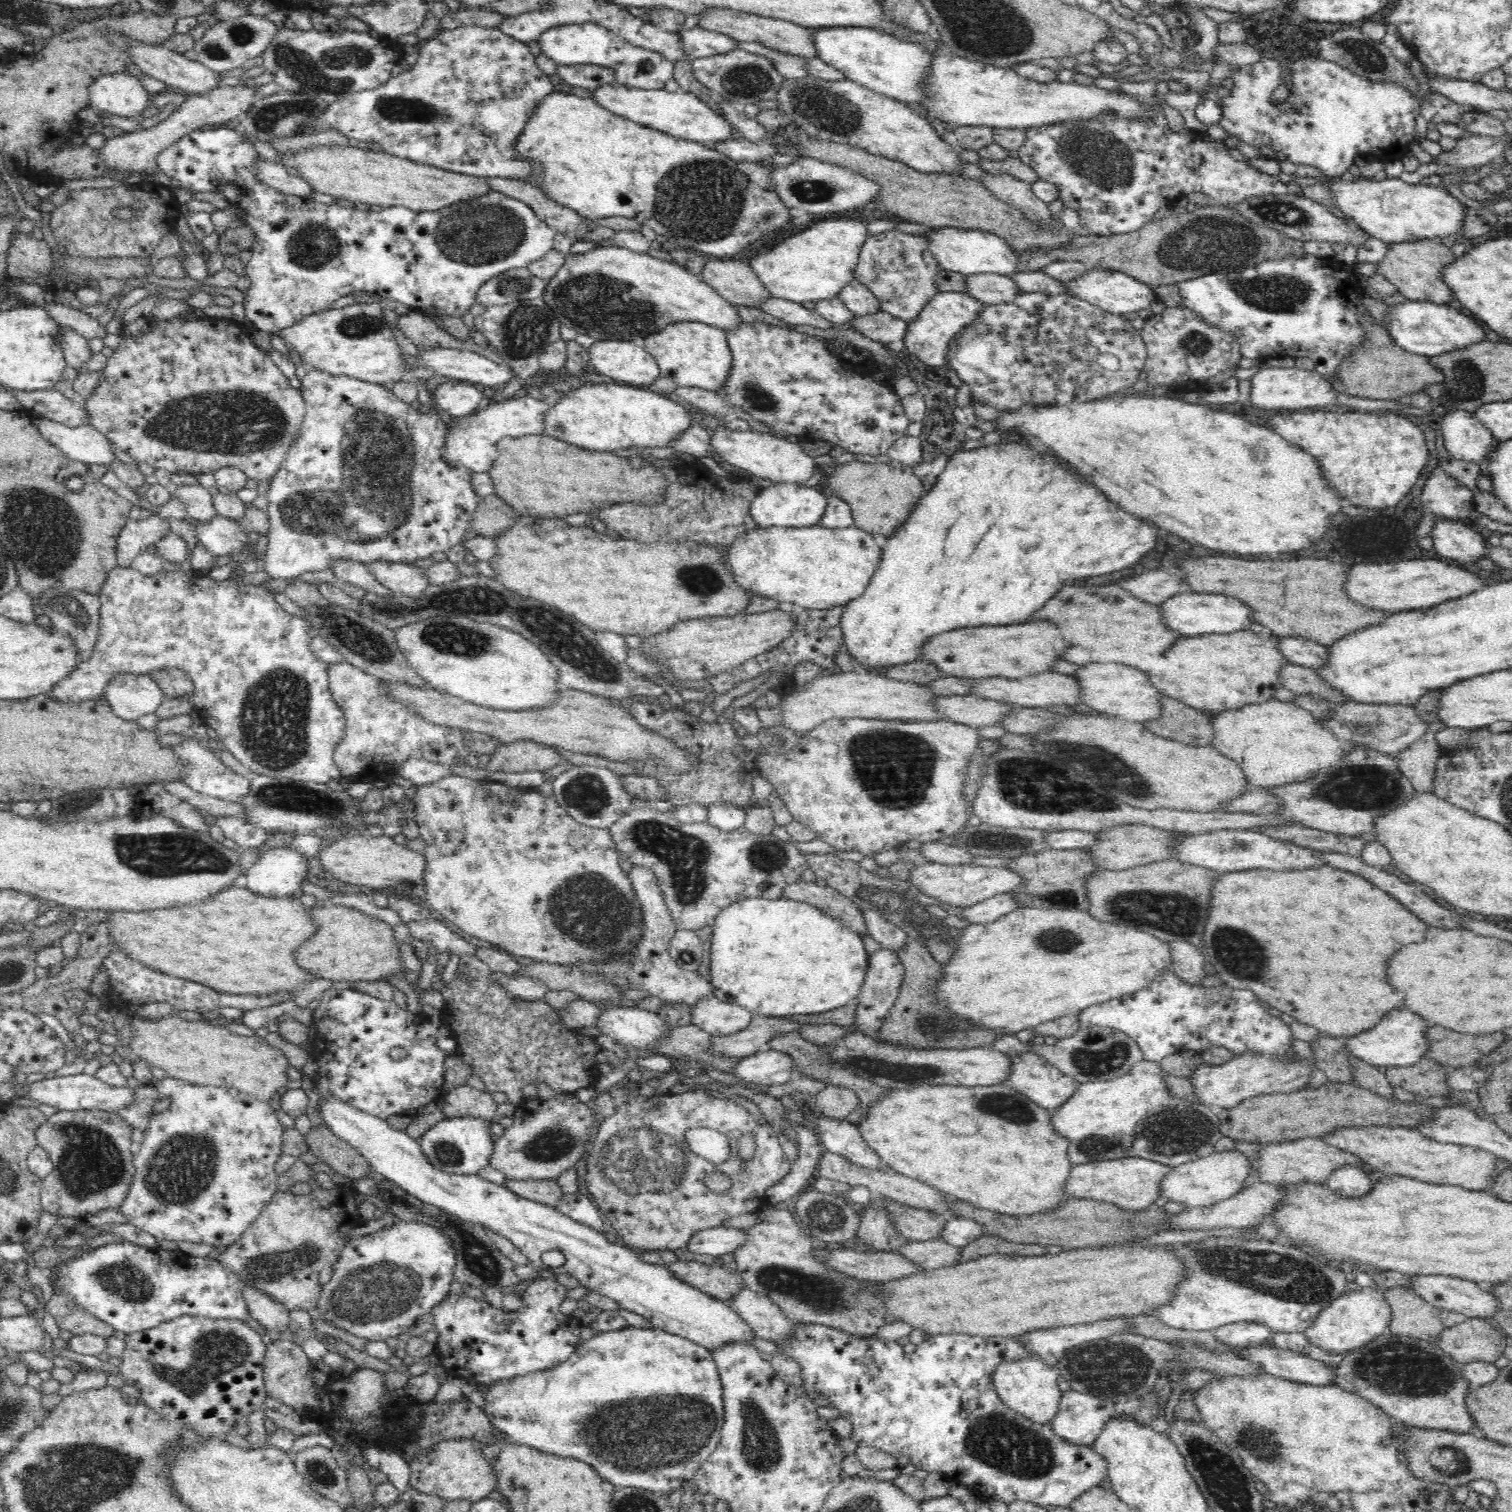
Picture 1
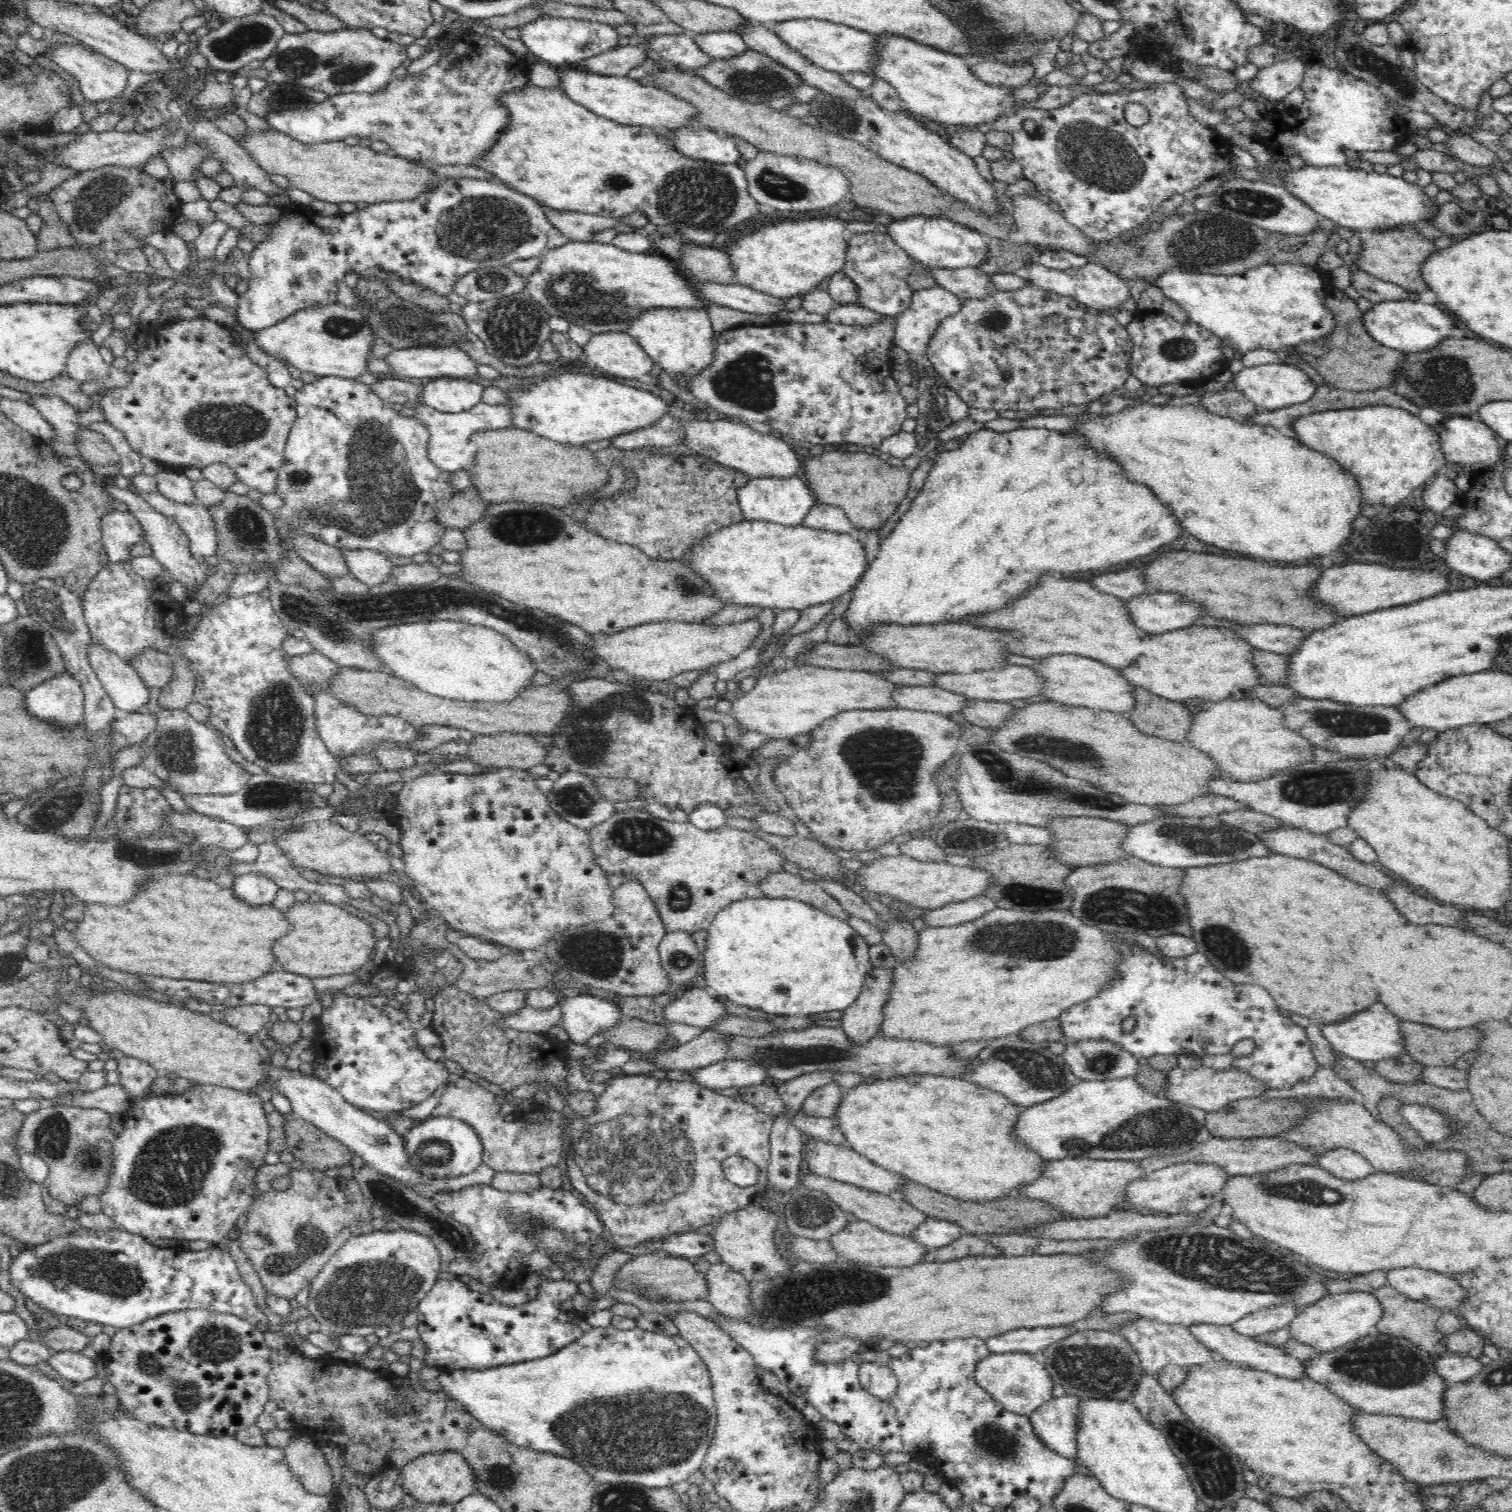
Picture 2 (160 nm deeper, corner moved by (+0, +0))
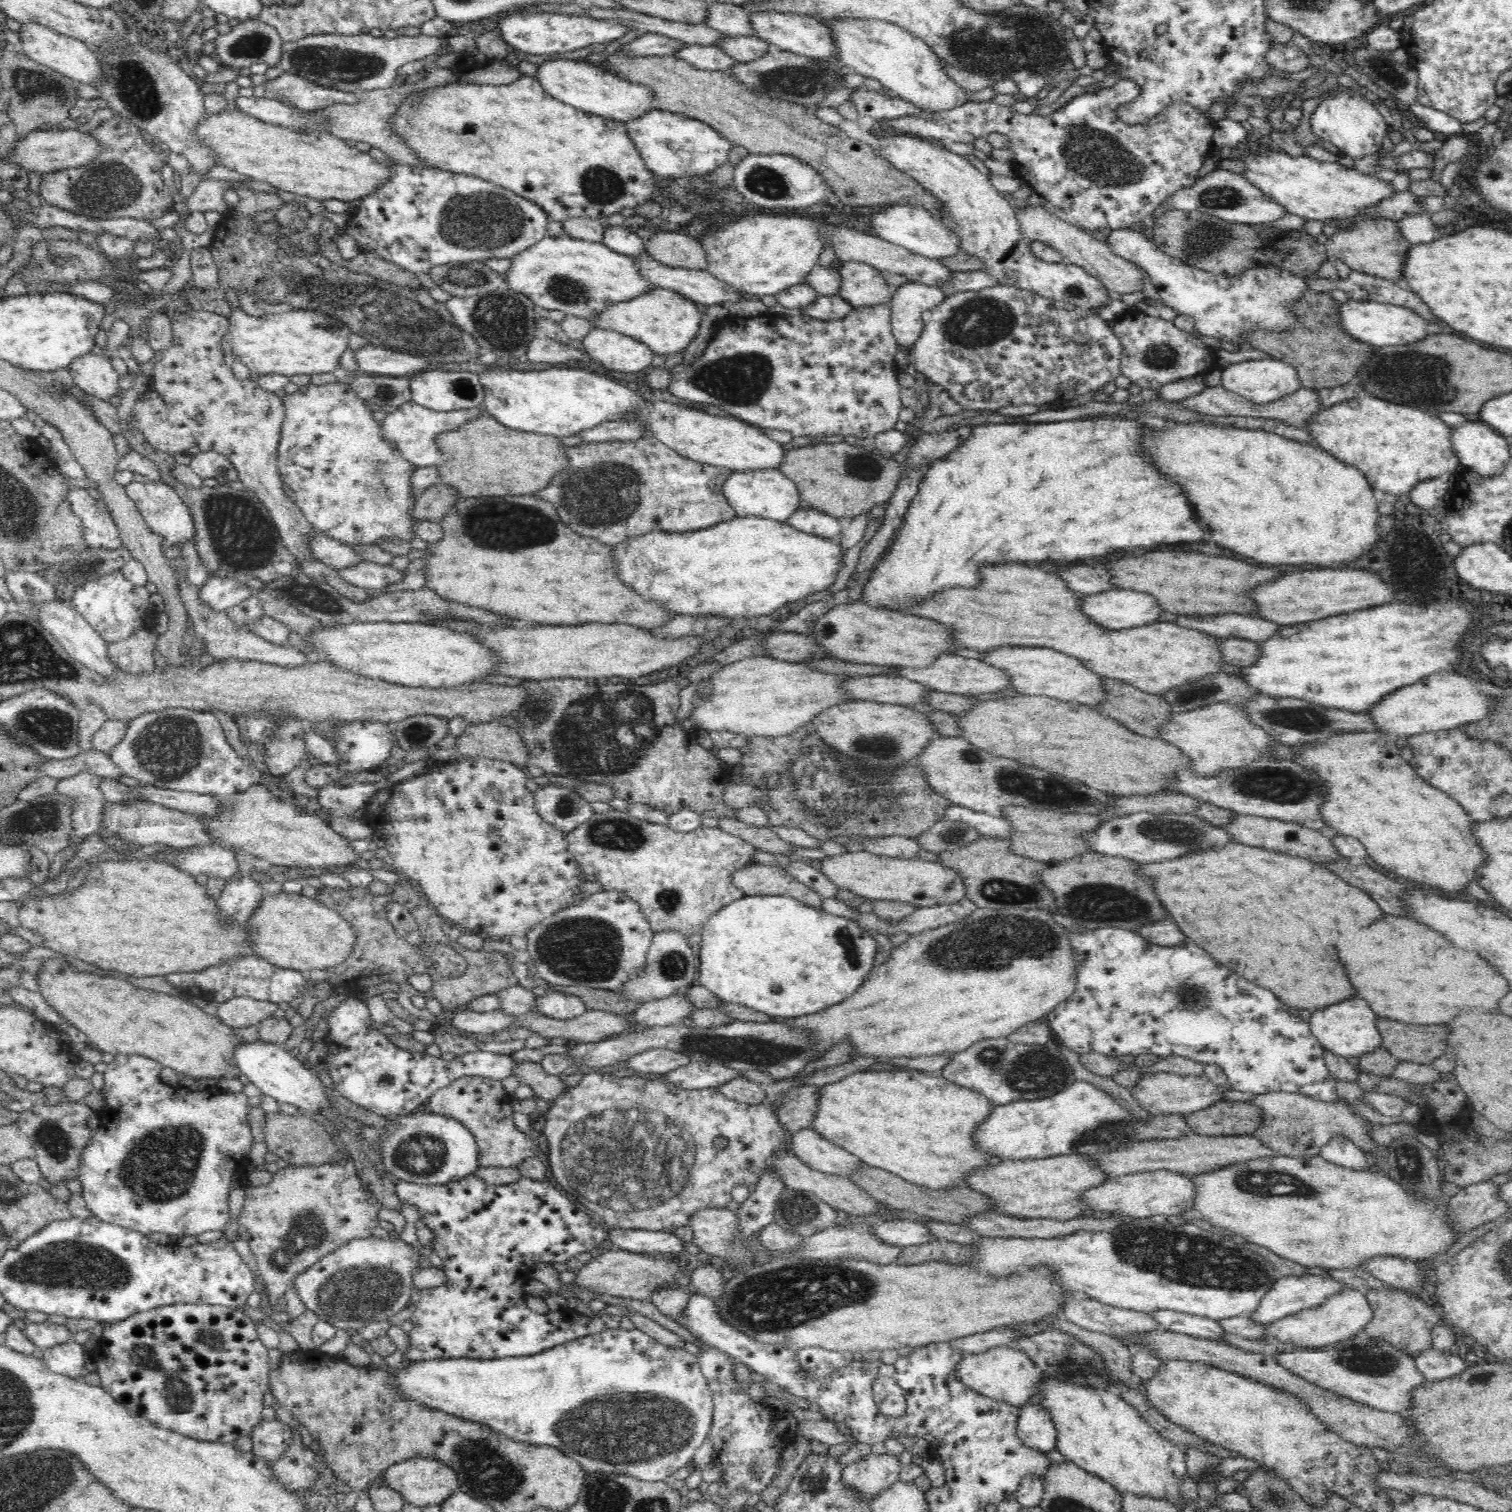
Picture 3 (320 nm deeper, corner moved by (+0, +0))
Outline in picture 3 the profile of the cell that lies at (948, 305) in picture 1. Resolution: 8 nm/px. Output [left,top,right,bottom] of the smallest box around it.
[890,281,948,355]

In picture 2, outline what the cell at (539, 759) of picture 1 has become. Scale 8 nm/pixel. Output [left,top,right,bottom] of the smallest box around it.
[467,732,548,771]

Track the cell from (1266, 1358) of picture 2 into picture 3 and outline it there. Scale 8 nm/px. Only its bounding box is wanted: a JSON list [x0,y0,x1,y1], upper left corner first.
[1150,1310,1228,1345]

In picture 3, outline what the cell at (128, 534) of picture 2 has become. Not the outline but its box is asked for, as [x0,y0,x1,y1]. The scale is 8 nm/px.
[66,488,124,550]

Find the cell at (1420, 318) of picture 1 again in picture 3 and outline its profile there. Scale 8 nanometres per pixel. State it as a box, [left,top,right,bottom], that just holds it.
[1340,299,1434,346]

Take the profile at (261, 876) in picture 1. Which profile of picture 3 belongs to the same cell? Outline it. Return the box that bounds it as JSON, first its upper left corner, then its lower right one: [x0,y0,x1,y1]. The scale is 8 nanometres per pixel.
[217,876,264,925]

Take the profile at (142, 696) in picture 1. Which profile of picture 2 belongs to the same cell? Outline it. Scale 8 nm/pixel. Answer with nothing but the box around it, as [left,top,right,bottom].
[90,646,150,716]

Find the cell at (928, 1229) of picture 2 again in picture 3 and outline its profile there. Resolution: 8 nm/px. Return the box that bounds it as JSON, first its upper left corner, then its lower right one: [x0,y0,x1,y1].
[874,1218,934,1247]

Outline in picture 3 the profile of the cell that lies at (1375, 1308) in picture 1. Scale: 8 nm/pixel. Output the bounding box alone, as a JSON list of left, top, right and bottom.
[1264,1287,1374,1349]

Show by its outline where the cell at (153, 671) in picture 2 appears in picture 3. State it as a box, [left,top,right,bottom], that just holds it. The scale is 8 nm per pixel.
[108,628,157,674]

